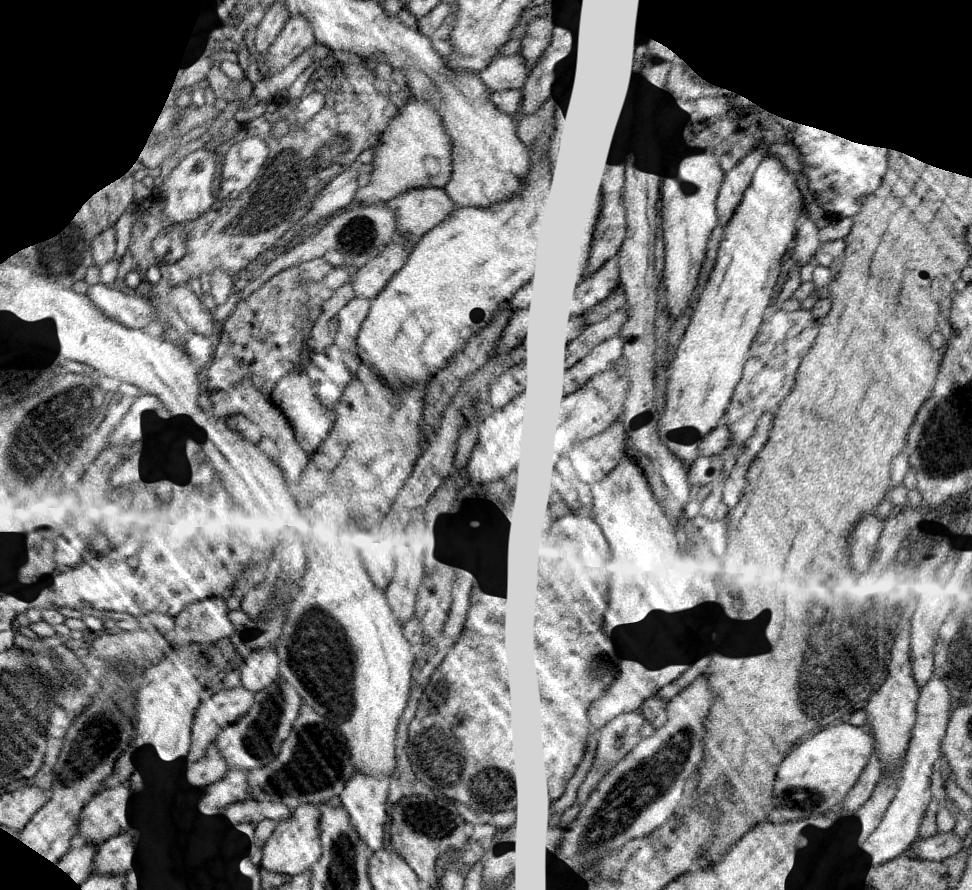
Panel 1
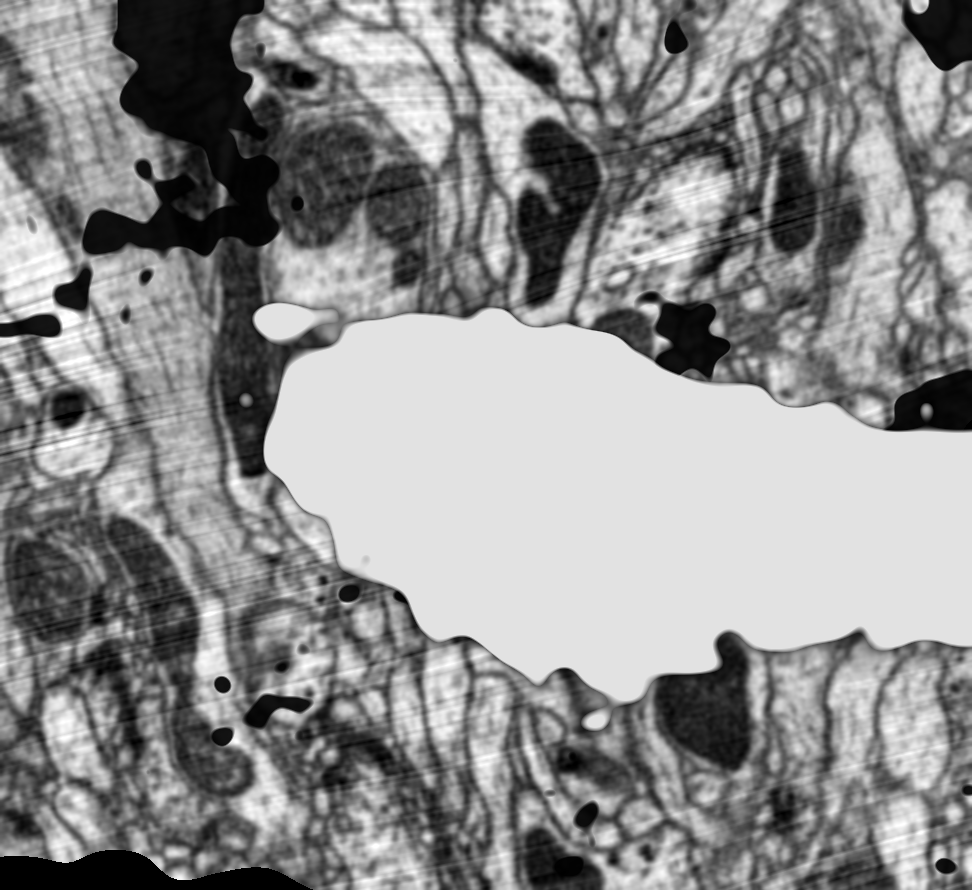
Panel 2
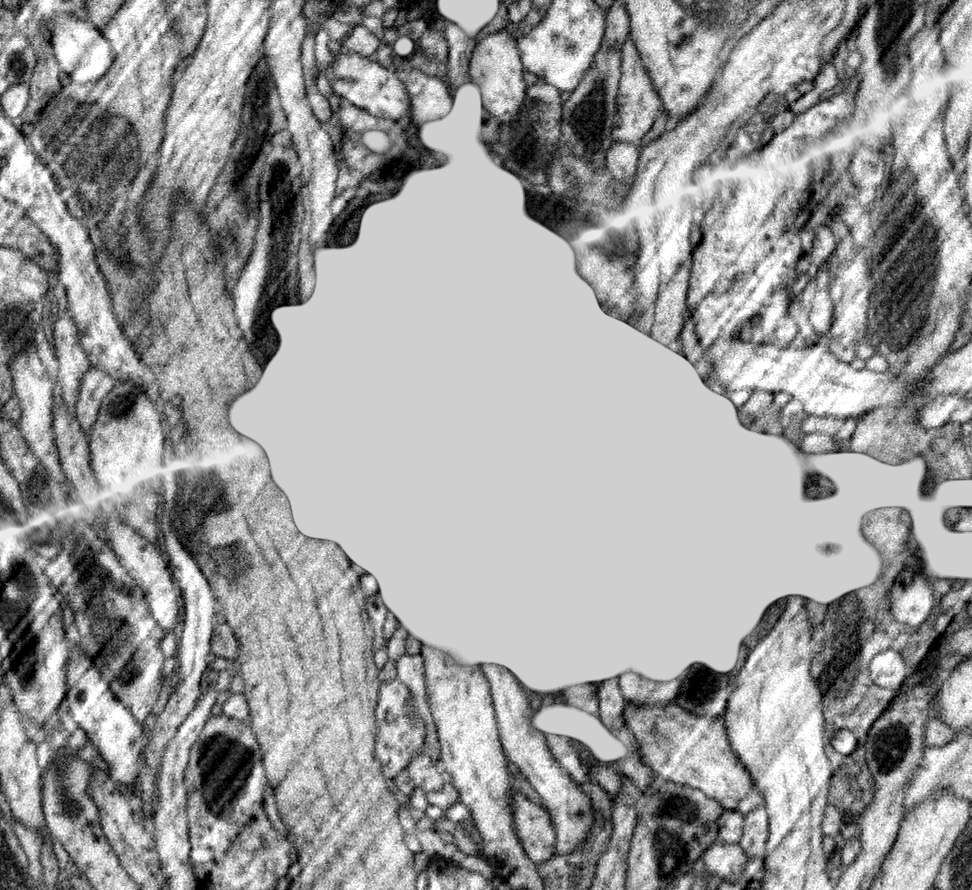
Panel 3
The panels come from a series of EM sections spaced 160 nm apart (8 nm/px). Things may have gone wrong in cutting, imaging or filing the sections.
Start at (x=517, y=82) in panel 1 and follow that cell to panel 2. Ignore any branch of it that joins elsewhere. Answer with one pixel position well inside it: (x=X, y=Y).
(x=707, y=789)

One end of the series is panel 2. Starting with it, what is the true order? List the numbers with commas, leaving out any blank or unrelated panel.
2, 3, 1

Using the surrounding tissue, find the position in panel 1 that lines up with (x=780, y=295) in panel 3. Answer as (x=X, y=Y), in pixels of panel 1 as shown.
(x=168, y=494)

